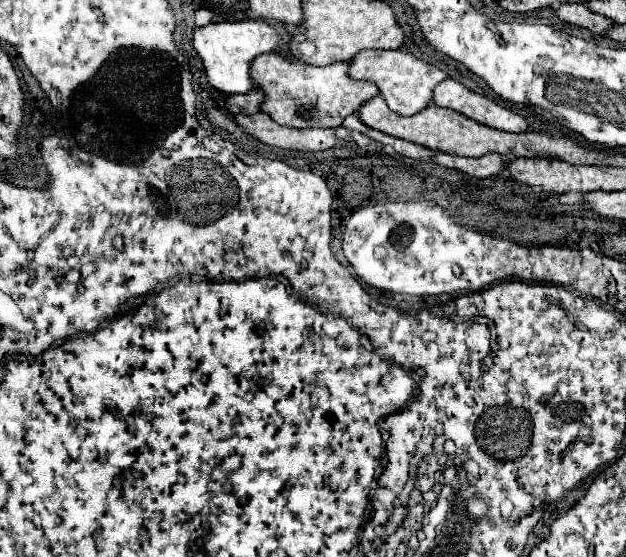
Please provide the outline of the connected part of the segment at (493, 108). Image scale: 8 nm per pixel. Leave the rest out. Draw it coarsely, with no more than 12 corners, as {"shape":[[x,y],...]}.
{"shape":[[455,79],[435,87],[435,105],[477,123],[523,133],[525,117]]}

